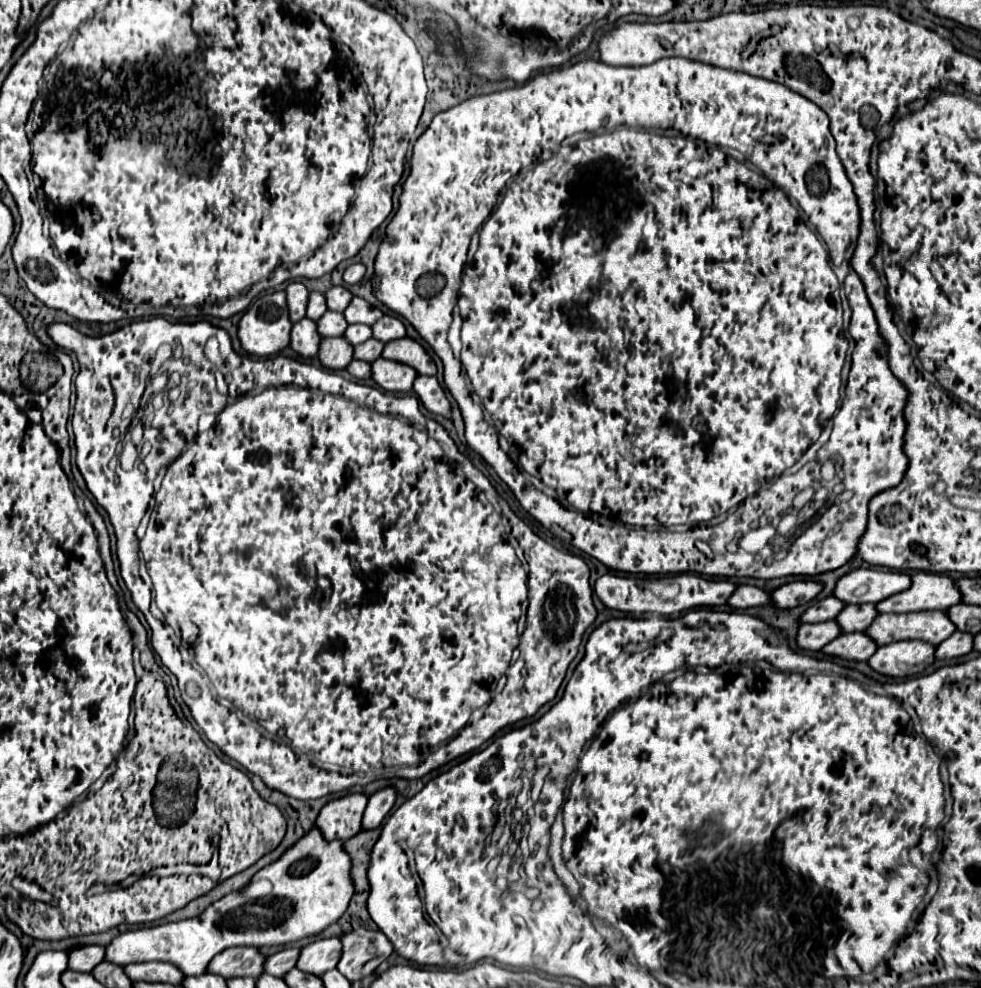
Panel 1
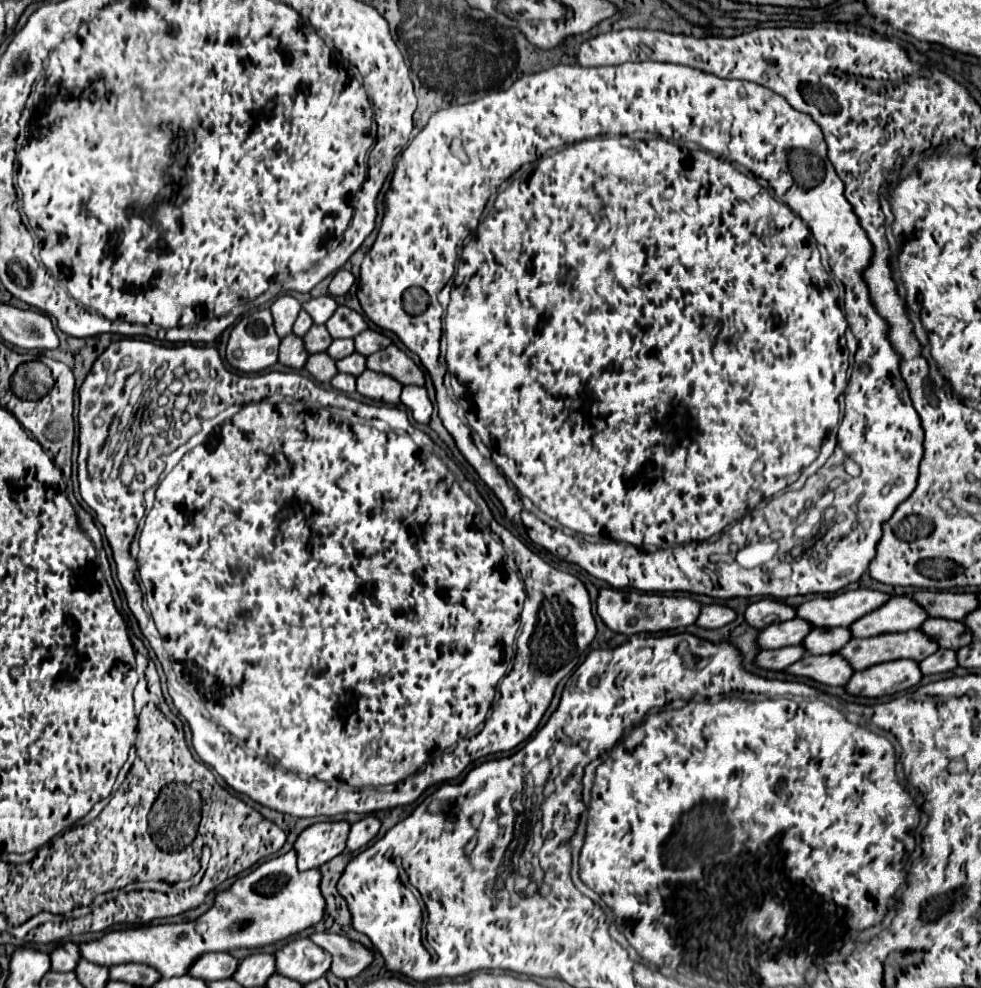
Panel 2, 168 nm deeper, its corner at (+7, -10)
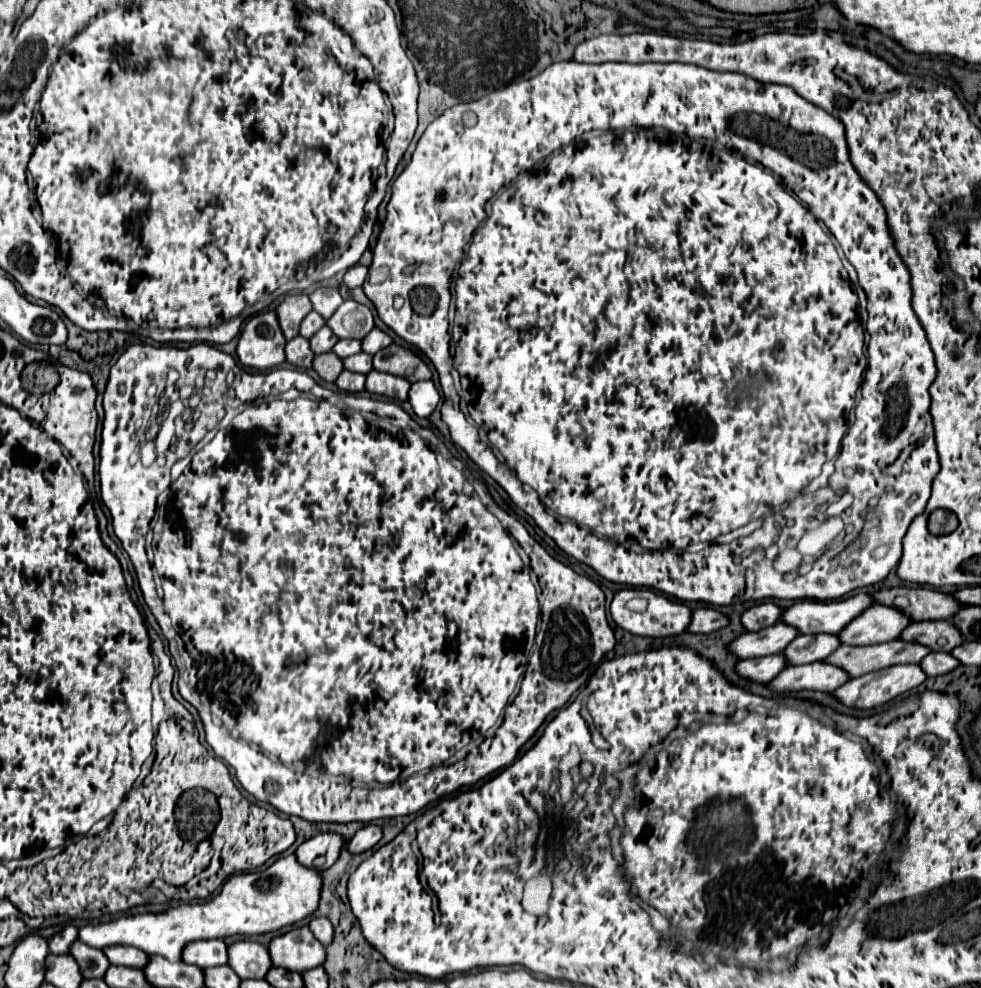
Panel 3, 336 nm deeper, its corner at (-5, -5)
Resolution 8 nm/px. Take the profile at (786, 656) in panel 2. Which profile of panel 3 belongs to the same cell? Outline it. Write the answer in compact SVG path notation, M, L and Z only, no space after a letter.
M776 653L770 657L766 655L766 657L756 657L756 659L744 659L736 665L742 677L748 677L758 683L770 683L784 667L788 667L788 659L784 659L782 653Z

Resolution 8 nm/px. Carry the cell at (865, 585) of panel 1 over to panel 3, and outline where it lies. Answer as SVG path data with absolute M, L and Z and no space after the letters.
M858 593L854 597L838 599L838 601L800 601L788 607L782 615L782 621L794 625L800 633L840 633L852 619L856 619L862 611L872 605L872 595Z

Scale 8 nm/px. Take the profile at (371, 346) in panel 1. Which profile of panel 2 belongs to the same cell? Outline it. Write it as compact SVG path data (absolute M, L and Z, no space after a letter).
M354 352L352 356L346 356L346 358L338 360L336 362L336 368L338 368L338 372L346 372L346 374L352 374L352 376L360 376L366 370L366 358L360 356L358 352Z

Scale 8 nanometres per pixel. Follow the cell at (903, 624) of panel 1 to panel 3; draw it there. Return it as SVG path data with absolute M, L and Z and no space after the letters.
M892 639L868 647L840 645L826 661L846 669L850 677L860 677L898 663L920 663L928 653L928 647L920 643L902 643L902 639Z

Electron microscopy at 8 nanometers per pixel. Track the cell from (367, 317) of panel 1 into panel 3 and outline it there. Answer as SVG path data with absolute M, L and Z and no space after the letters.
M348 299L338 307L338 311L326 321L326 325L340 337L364 339L374 329L374 319L368 307Z

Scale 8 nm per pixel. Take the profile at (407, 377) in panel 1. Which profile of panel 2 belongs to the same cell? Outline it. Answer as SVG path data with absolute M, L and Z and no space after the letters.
M370 370L362 372L358 376L358 384L356 384L358 392L370 400L376 402L384 402L384 404L398 404L400 402L400 392L402 392L402 384L392 380L390 376L384 374L372 374Z

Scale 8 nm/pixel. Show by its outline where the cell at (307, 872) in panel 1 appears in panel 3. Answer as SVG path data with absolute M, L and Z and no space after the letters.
M288 855L276 859L264 871L232 875L224 883L222 891L206 903L182 905L158 915L128 915L108 923L84 925L78 937L80 941L96 949L112 945L130 945L148 955L162 955L172 961L182 961L182 951L192 941L224 939L228 935L260 935L280 931L282 927L312 917L320 903L320 887L320 873L316 869L300 865L296 855Z

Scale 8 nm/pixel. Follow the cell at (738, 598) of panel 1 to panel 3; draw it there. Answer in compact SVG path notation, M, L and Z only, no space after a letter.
M700 607L692 613L692 623L690 623L688 631L692 631L692 633L712 633L712 631L726 627L728 623L730 623L730 619L726 615L722 615L720 611L716 611L714 607Z

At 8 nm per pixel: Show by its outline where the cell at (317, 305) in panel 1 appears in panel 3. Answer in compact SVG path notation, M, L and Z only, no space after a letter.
M310 311L310 313L304 317L302 325L300 325L300 335L306 337L306 339L310 339L322 325L326 325L326 321L324 321L316 311Z

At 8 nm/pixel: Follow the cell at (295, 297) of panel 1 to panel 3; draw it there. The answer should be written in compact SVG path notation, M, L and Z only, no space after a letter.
M306 293L286 295L282 303L276 307L276 315L286 339L294 339L298 335L298 327L302 319L312 311L312 303Z

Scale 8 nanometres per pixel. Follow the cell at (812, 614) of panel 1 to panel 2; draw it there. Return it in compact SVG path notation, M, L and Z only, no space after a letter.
M788 620L780 624L772 624L764 628L756 640L758 650L776 650L784 646L796 646L804 640L804 636L812 630L812 626L804 620Z

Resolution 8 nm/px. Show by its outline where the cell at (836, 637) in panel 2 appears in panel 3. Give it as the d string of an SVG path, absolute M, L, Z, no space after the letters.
M798 635L784 655L790 665L804 665L826 659L836 647L840 647L838 635Z

